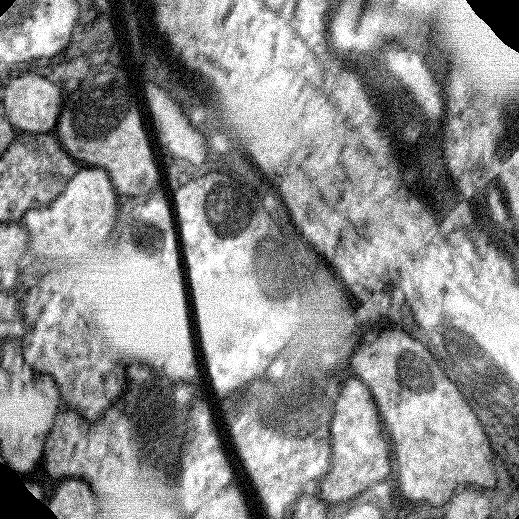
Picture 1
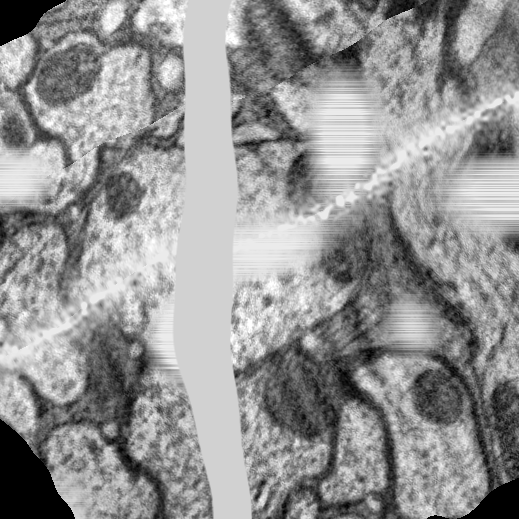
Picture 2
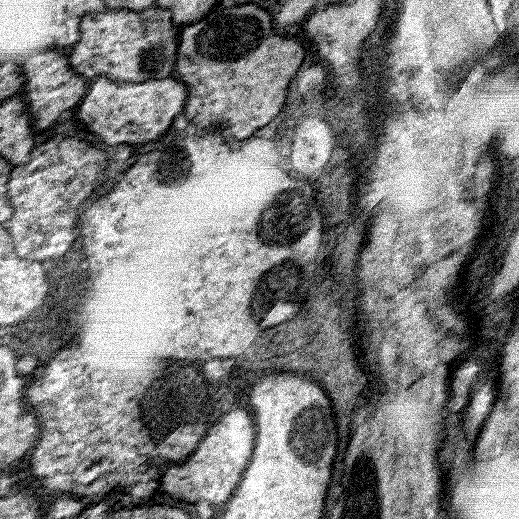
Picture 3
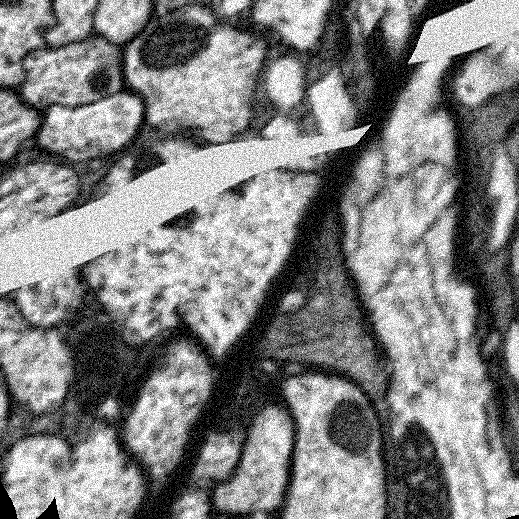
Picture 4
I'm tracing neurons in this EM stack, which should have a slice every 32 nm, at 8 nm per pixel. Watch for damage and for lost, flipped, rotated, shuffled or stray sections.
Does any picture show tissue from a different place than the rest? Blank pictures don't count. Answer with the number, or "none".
none

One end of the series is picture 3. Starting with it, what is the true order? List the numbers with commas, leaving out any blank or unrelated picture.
3, 2, 4, 1

